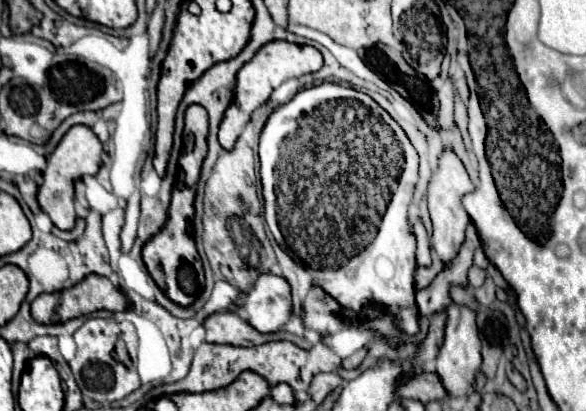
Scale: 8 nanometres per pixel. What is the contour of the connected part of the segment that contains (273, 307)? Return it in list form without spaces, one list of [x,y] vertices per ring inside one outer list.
[[[265,273],[257,279],[253,289],[245,293],[241,307],[245,307],[249,323],[259,333],[281,331],[293,315],[291,285],[283,277]]]

